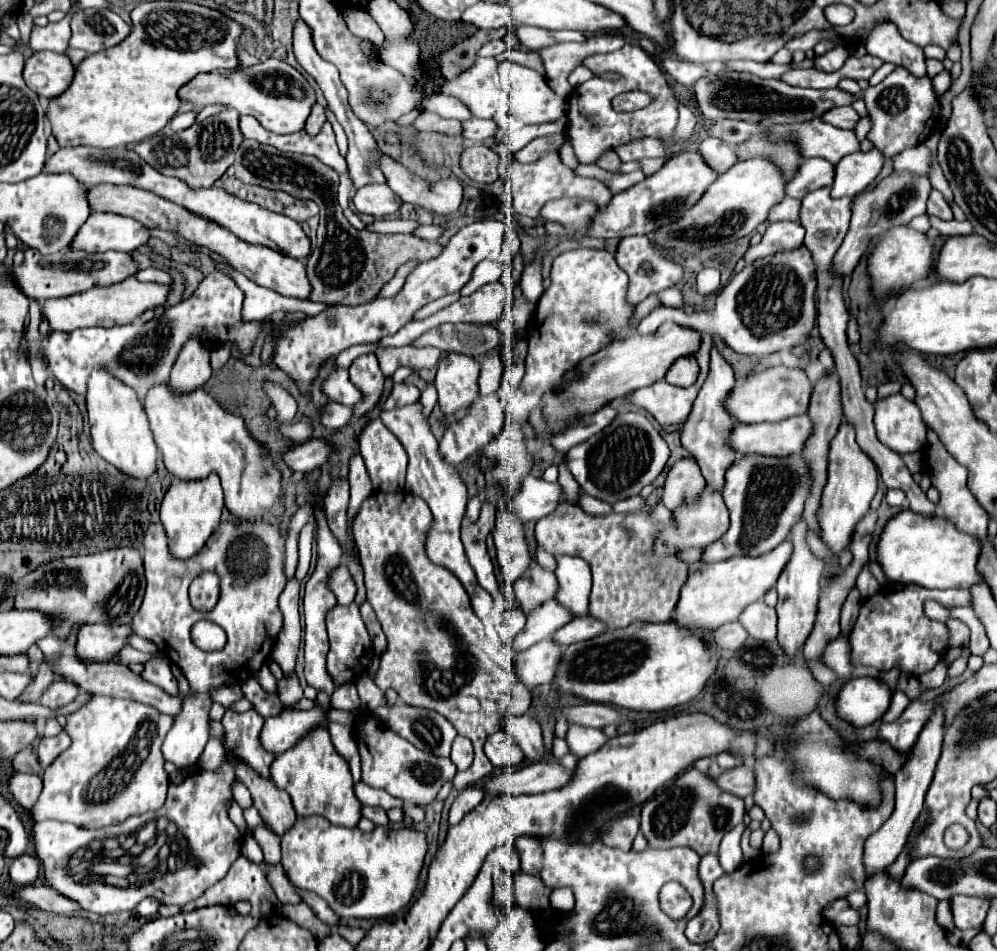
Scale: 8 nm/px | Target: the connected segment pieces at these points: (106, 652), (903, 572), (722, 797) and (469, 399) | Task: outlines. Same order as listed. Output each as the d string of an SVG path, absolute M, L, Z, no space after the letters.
M86 624L78 630L74 654L84 662L104 662L110 654L116 654L126 646L126 636L132 634L128 626L106 626L106 624Z
M902 510L884 526L876 544L876 562L892 582L918 584L924 588L970 588L980 582L976 560L980 542L968 534L958 532L948 520L940 516L924 518L912 510Z
M690 768L680 774L670 786L658 790L644 806L642 806L642 834L648 840L650 848L674 848L674 846L690 846L700 856L718 852L722 836L742 822L744 816L744 800L722 792L716 782Z
M450 352L440 358L434 386L438 390L438 404L444 414L454 414L462 408L470 408L478 398L480 364L464 354Z

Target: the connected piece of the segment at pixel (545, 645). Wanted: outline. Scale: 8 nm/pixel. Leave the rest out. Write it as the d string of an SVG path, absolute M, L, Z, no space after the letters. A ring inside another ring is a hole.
M550 640L538 642L526 652L518 652L516 654L518 680L526 688L536 688L540 684L550 682L560 654L562 654L562 648Z

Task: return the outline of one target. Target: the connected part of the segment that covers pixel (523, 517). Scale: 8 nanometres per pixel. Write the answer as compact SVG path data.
M526 476L520 482L518 492L512 496L510 508L520 522L540 520L548 516L560 502L560 484L550 484L542 478Z

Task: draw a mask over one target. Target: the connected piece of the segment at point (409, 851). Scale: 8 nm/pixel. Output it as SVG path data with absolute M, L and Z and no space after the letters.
M298 816L294 826L288 828L282 836L282 866L284 866L284 872L286 876L290 878L290 882L296 886L296 888L302 888L302 890L308 890L308 892L314 892L318 894L320 898L324 898L330 908L334 908L334 912L338 912L342 918L388 918L388 916L394 916L398 910L402 910L414 896L416 888L418 888L418 878L420 878L420 872L422 872L422 866L424 866L424 856L426 856L426 850L428 850L428 842L426 842L426 834L416 830L416 828L398 828L398 830L392 830L392 828L386 828L386 826L376 826L372 832L362 832L358 828L344 828L344 826L334 826L330 824L326 818L322 816Z

